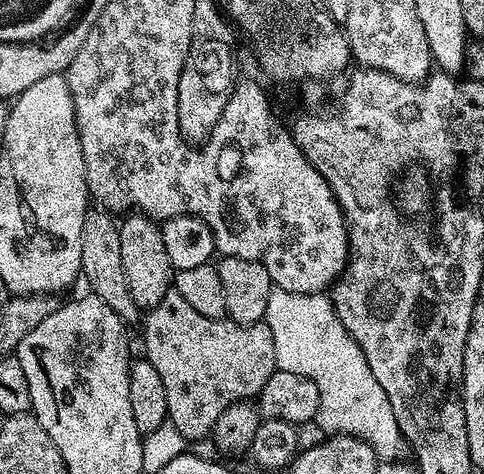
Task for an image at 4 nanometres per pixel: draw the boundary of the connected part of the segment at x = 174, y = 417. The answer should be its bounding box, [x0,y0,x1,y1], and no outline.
[142,288,278,440]

